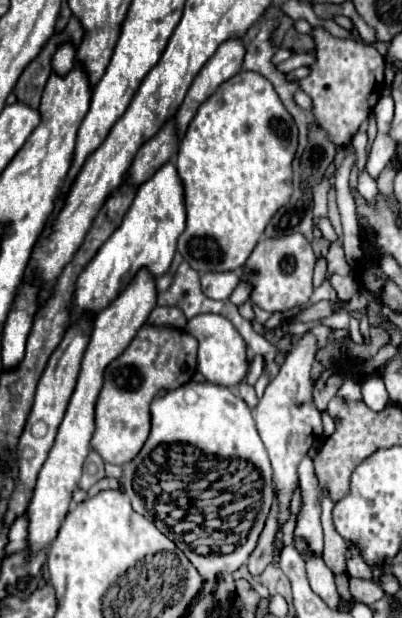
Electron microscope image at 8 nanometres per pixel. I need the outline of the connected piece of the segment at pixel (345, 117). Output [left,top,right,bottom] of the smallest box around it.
[300,30,384,148]

